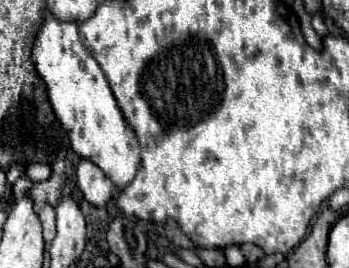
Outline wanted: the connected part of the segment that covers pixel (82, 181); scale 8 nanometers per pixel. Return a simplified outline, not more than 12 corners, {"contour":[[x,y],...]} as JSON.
{"contour":[[82,160],[76,176],[90,204],[106,206],[112,180],[92,160]]}

